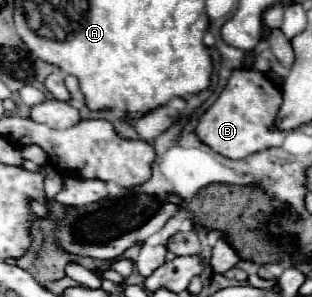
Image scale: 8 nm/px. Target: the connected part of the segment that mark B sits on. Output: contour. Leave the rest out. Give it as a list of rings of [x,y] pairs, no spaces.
[[[245,68],[233,70],[229,84],[223,88],[217,102],[201,116],[195,132],[201,142],[205,142],[215,152],[231,160],[241,160],[253,152],[271,146],[281,146],[287,136],[287,130],[275,130],[279,102],[281,102],[279,86],[269,82],[265,74]]]

